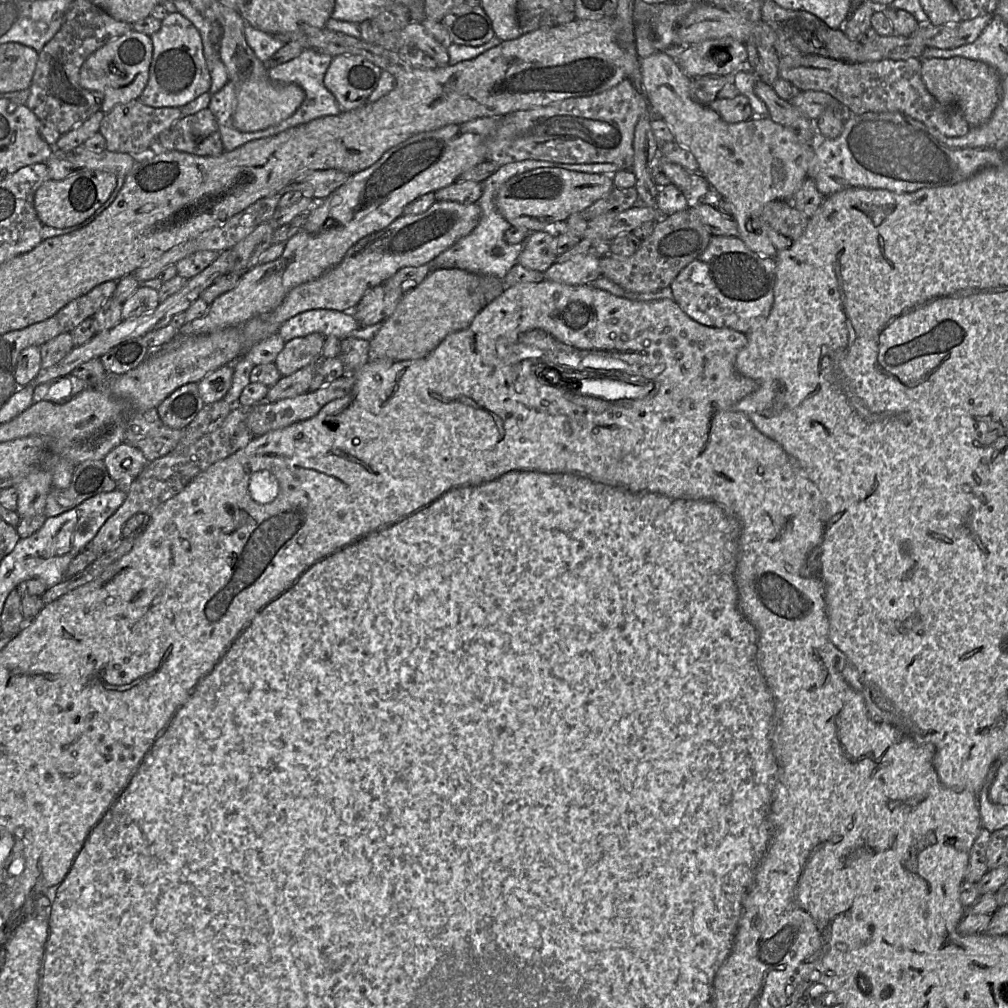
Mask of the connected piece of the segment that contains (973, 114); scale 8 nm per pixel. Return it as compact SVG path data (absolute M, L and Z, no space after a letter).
M959 57L922 61L921 77L928 92L944 108L958 110L969 127L984 124L993 114L1000 99L1000 79L990 66Z

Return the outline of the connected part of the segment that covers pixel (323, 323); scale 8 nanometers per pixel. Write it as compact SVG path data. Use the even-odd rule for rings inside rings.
M313 309L287 320L278 333L285 343L312 333L320 333L324 337L335 336L341 340L354 337L370 341L381 325L382 323L364 326L356 320L352 312Z

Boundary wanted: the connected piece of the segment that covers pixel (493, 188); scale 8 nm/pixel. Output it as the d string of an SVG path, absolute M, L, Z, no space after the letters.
M533 159L512 162L500 166L492 175L482 182L482 195L477 202L481 209L481 217L477 226L471 233L459 239L454 245L438 255L430 264L427 264L431 265L431 271L438 270L439 268L456 267L479 275L492 275L504 279L509 270L518 263L518 257L523 249L523 244L509 244L505 241L505 232L511 227L511 225L496 208L495 199L497 193L500 187L511 177L526 171L545 167L607 175L612 175L621 170L619 166L611 163L567 164Z

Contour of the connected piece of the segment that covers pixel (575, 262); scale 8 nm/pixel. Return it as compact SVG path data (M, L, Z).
M592 255L577 256L563 263L555 262L543 274L544 280L572 286L590 284L602 276L600 259Z

